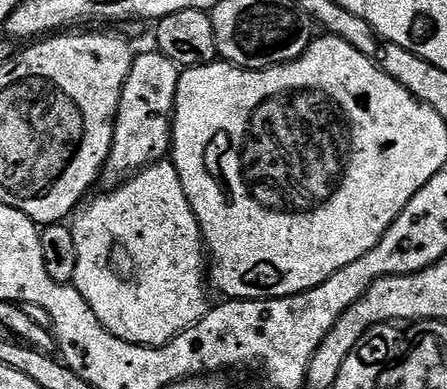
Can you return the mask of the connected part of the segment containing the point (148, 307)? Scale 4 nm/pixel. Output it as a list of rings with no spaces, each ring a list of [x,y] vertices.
[[[170,160],[155,162],[152,166],[148,166],[140,171],[140,173],[133,174],[123,184],[104,193],[108,194],[94,199],[92,203],[89,201],[75,215],[75,218],[77,218],[72,226],[72,231],[74,232],[74,244],[78,244],[78,272],[76,273],[74,285],[78,292],[82,292],[86,304],[90,304],[90,308],[94,308],[94,316],[98,316],[98,320],[102,320],[102,324],[111,334],[139,346],[164,346],[186,328],[198,324],[198,320],[202,320],[202,316],[206,316],[210,309],[208,294],[204,291],[204,282],[206,286],[206,247],[204,236],[201,234],[198,220],[190,208],[190,200],[186,200],[186,192],[182,188],[182,180],[178,176],[178,168]]]

